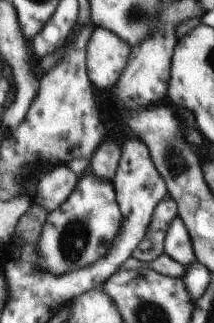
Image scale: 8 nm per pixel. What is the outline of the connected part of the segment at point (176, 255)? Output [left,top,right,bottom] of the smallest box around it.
[164,217,198,267]

